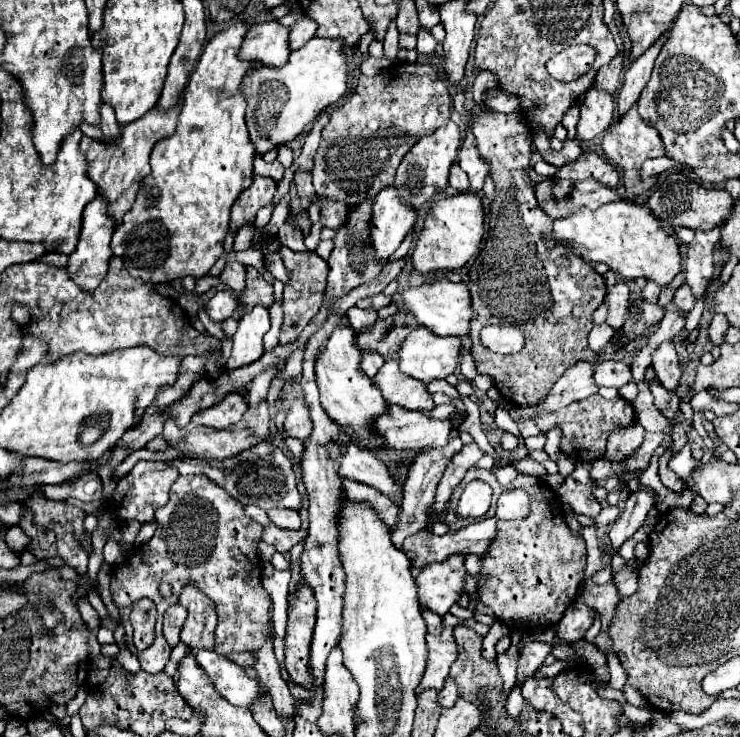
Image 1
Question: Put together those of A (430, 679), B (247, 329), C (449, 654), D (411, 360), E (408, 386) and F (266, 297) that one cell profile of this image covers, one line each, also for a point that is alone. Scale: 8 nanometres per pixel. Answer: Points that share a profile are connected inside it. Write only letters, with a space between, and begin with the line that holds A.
A C
B
D
E
F

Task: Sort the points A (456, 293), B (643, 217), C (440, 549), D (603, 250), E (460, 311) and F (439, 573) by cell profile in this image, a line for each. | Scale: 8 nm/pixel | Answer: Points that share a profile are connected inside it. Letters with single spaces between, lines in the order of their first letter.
A E
B D
C
F

